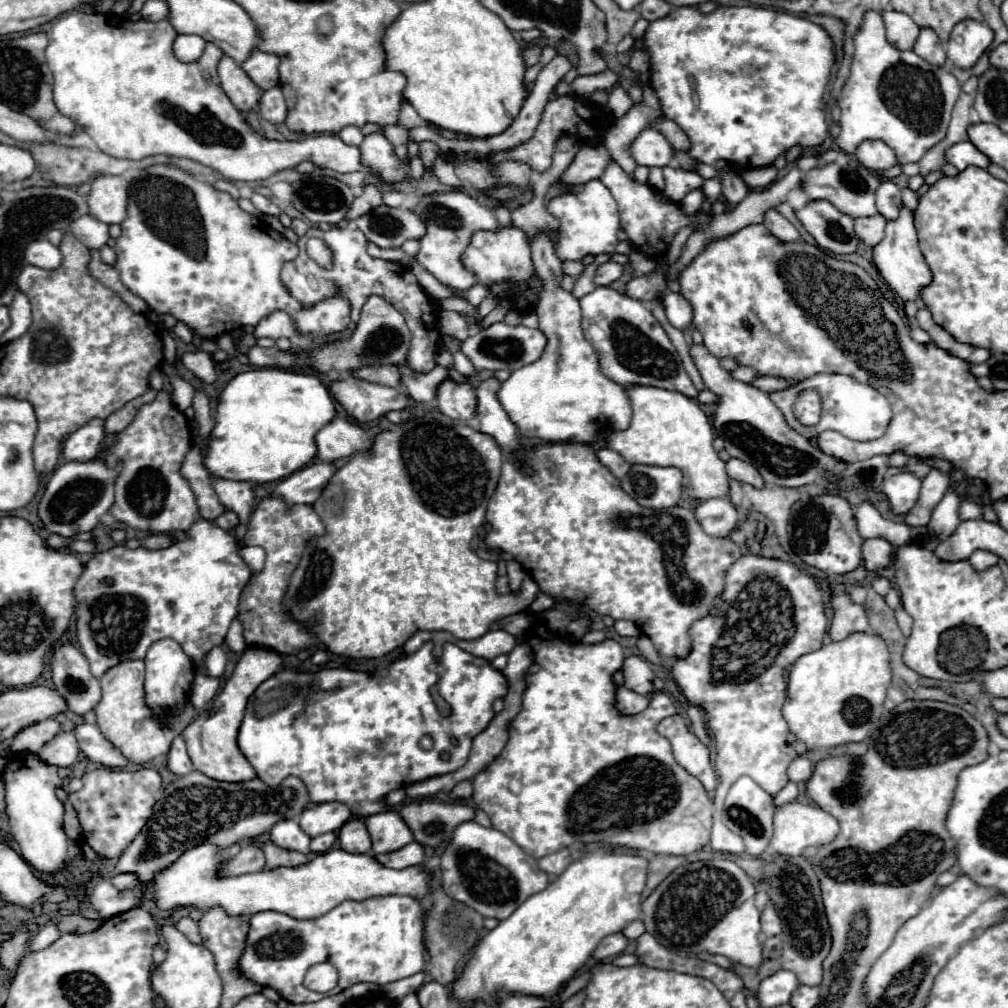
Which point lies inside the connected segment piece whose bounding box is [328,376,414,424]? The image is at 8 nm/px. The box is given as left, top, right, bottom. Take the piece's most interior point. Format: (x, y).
(364, 401)

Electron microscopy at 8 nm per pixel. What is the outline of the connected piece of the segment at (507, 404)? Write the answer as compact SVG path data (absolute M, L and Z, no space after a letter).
M538 234L532 240L532 262L534 272L542 282L536 314L548 344L538 362L510 372L508 380L500 384L496 394L498 402L526 438L540 438L546 442L574 440L592 444L600 434L628 428L632 408L626 390L600 372L596 350L590 342L586 342L580 326L580 304L560 286L564 276L562 260L554 254L554 244L548 234Z

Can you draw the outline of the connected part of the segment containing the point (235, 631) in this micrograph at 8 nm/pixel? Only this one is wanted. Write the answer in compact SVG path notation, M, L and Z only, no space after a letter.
M234 618L234 622L230 624L230 630L228 630L224 642L230 646L230 650L244 650L246 648L246 640L242 636L242 622L238 618Z

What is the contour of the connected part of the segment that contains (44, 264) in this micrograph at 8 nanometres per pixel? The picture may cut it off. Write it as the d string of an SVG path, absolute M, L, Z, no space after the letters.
M38 240L38 242L30 242L26 246L26 250L24 250L24 262L32 264L32 266L38 266L38 268L52 270L52 268L60 266L62 254L48 240Z

